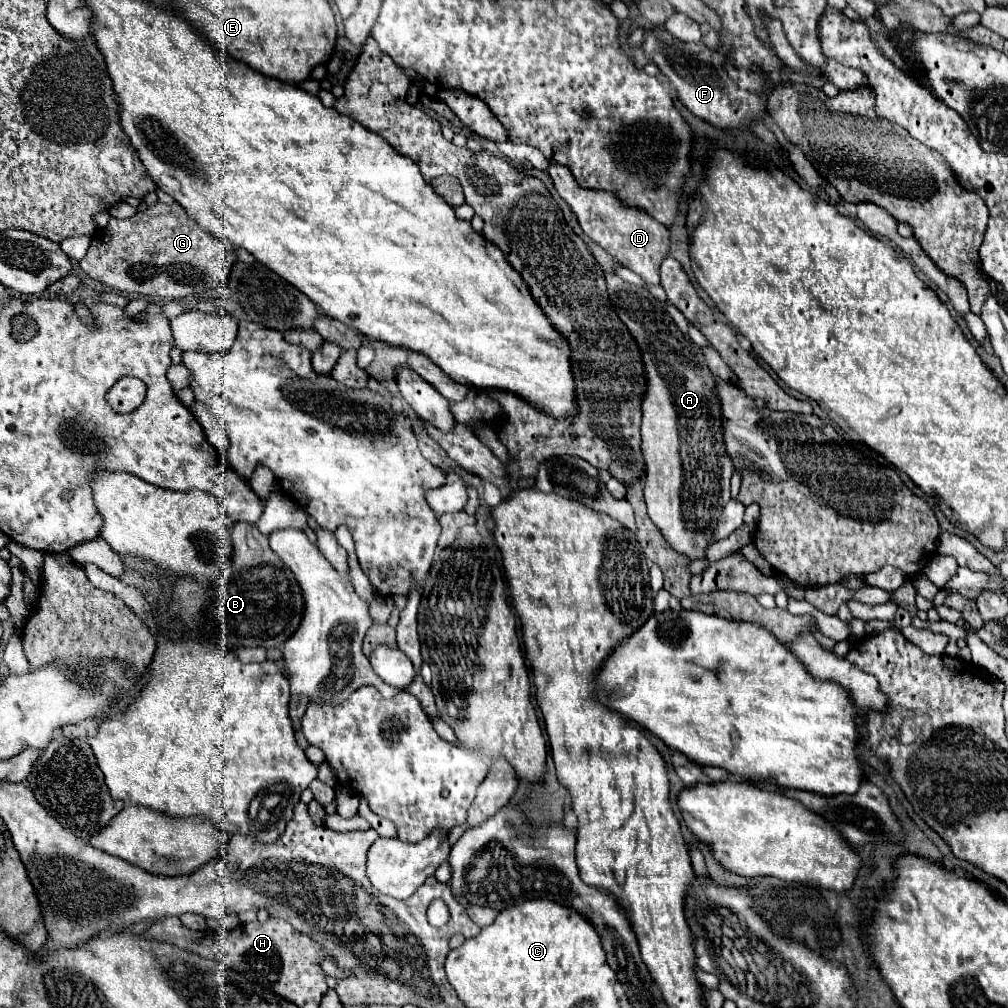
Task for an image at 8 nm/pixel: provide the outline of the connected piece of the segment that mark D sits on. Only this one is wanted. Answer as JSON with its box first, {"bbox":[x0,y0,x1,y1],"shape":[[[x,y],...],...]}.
{"bbox":[547,163,669,285],"shape":[[[550,163],[547,169],[559,195],[571,205],[581,229],[599,243],[605,251],[609,251],[623,267],[635,271],[649,285],[659,285],[659,267],[663,259],[669,255],[669,231],[665,225],[655,221],[645,211],[627,207],[615,195],[607,191],[591,191],[577,185],[571,171],[564,165]]]}

